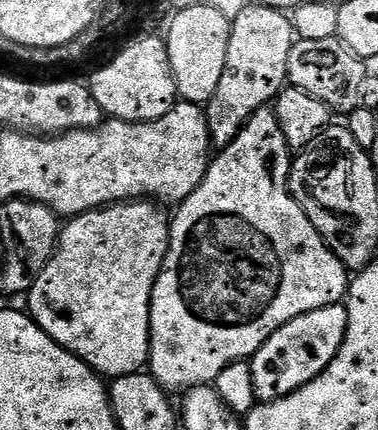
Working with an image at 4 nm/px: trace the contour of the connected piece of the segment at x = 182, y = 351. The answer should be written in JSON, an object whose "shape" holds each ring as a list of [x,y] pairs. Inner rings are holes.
{"shape":[[[272,106],[261,107],[250,117],[245,128],[235,137],[235,141],[231,141],[231,145],[220,148],[219,154],[210,162],[199,189],[195,189],[195,193],[191,193],[191,197],[187,197],[184,203],[176,208],[177,215],[175,211],[169,224],[169,251],[165,254],[165,264],[161,267],[159,277],[155,281],[155,289],[151,293],[151,313],[149,314],[147,367],[153,380],[160,387],[164,387],[166,392],[184,393],[193,387],[208,387],[216,384],[219,373],[223,373],[223,369],[227,369],[232,363],[252,360],[258,349],[281,326],[313,310],[340,304],[348,296],[350,272],[343,265],[343,261],[339,261],[339,257],[335,257],[335,253],[325,244],[315,225],[311,225],[307,213],[303,213],[303,209],[289,192],[290,166],[291,152],[287,145],[287,137],[283,137],[283,129],[279,129],[277,112]]]}

